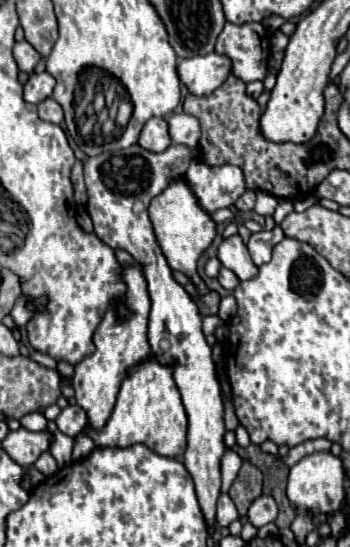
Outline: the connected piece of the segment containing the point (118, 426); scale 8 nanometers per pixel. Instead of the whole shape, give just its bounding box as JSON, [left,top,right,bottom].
[85,357,187,457]

